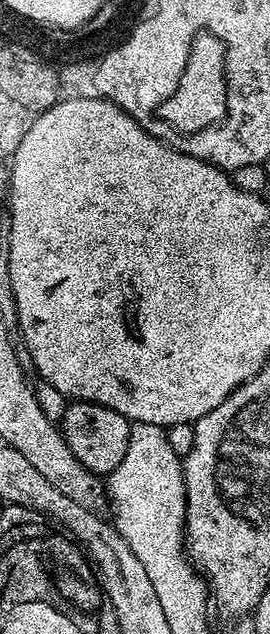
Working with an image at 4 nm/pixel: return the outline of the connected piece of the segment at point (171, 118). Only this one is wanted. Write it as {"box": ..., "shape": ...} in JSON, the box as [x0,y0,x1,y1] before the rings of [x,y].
{"box":[151,35,223,133],"shape":[[[195,35],[187,43],[183,61],[179,65],[177,73],[179,81],[173,91],[173,95],[161,105],[155,107],[151,117],[157,117],[161,125],[165,125],[163,131],[181,131],[181,133],[199,133],[207,131],[211,127],[201,127],[217,119],[223,111],[223,79],[221,79],[221,45],[211,37]]]}

